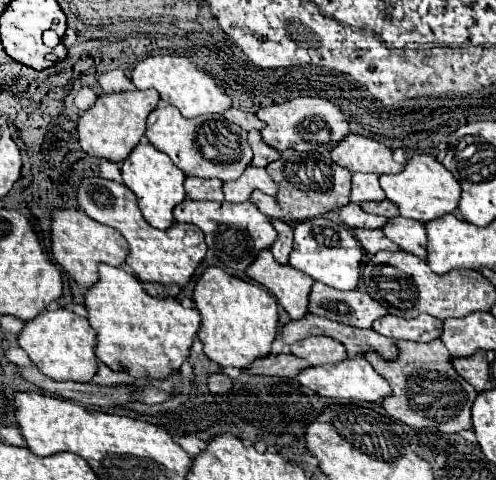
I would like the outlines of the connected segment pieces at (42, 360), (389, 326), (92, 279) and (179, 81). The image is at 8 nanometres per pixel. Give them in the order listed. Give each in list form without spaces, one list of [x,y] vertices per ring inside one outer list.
[[[64,308],[54,312],[46,310],[38,314],[34,320],[26,322],[26,328],[18,336],[20,348],[30,356],[30,360],[52,380],[76,380],[76,382],[92,382],[98,370],[98,358],[94,354],[96,348],[96,332],[88,324],[86,318],[76,316]]]
[[[422,314],[414,320],[406,320],[400,316],[382,316],[374,322],[374,330],[382,336],[390,336],[396,340],[416,340],[416,342],[432,342],[442,334],[442,320]]]
[[[52,210],[52,254],[82,288],[92,288],[98,282],[98,264],[122,266],[126,262],[128,242],[118,230],[94,222],[82,210]]]
[[[148,56],[140,60],[132,72],[132,82],[138,90],[158,90],[160,98],[176,106],[184,118],[196,118],[202,114],[224,114],[232,106],[230,96],[226,96],[216,86],[210,75],[182,56]]]

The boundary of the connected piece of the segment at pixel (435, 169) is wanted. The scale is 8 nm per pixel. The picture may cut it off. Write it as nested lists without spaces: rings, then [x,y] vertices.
[[[418,154],[410,158],[404,172],[400,174],[380,176],[380,186],[386,192],[386,198],[398,206],[400,216],[418,222],[430,222],[454,212],[458,208],[458,200],[462,194],[460,182],[436,158],[428,154]]]

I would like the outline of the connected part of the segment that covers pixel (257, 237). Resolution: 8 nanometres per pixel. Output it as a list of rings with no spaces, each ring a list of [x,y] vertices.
[[[182,202],[178,210],[174,210],[176,222],[186,222],[198,226],[204,236],[208,248],[216,254],[216,258],[230,270],[232,274],[250,280],[246,276],[246,268],[256,260],[256,256],[270,248],[276,242],[276,230],[272,222],[252,204],[252,202],[242,202],[242,204],[232,204],[232,202]]]

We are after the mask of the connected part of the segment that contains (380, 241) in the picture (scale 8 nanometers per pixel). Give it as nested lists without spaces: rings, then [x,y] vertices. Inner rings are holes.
[[[352,230],[352,232],[356,234],[356,238],[366,248],[368,254],[376,254],[380,250],[390,250],[390,252],[400,250],[400,246],[394,244],[392,240],[388,240],[382,230]]]

